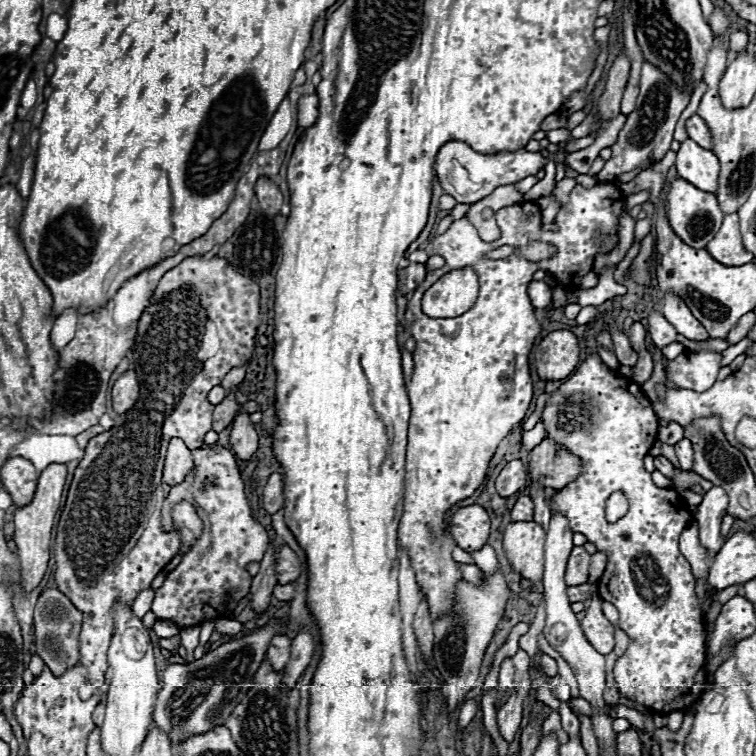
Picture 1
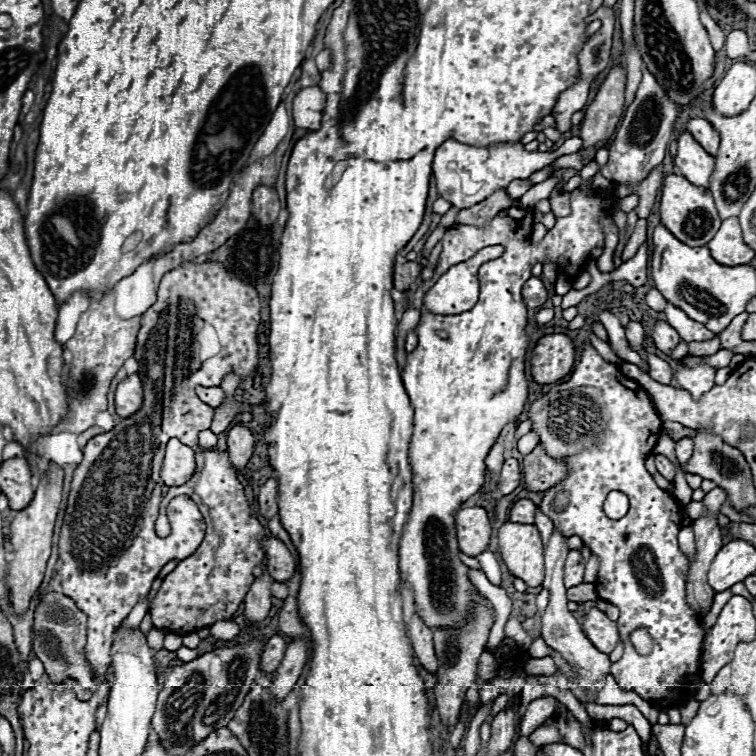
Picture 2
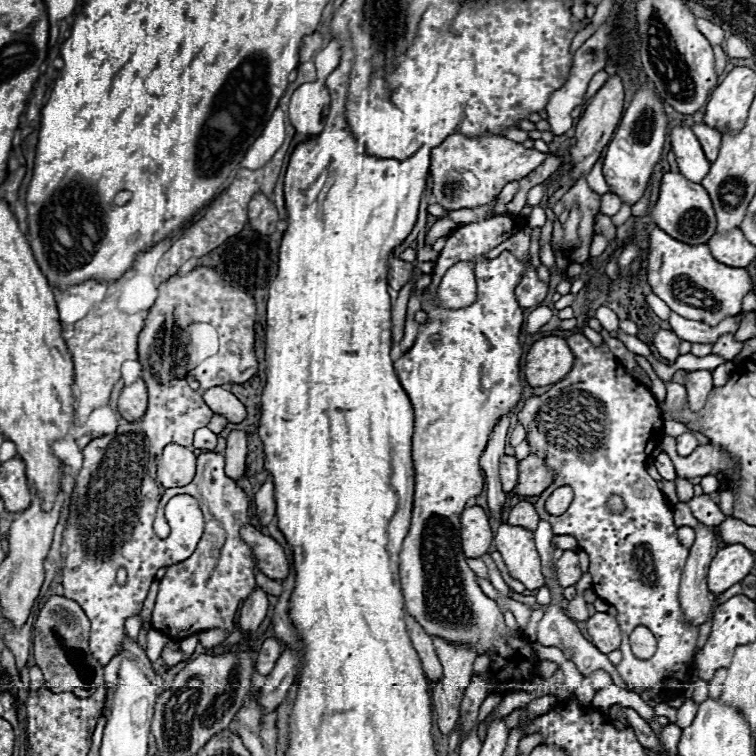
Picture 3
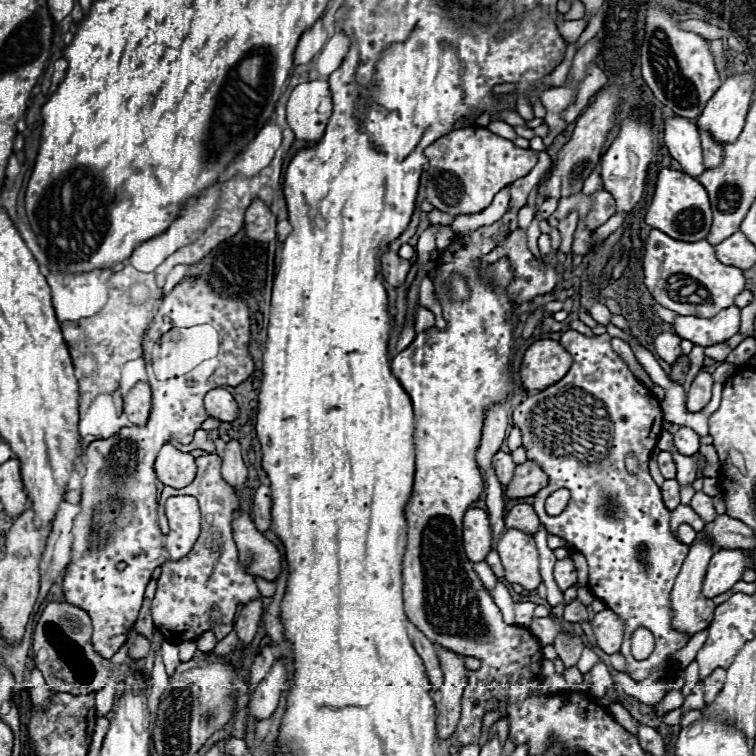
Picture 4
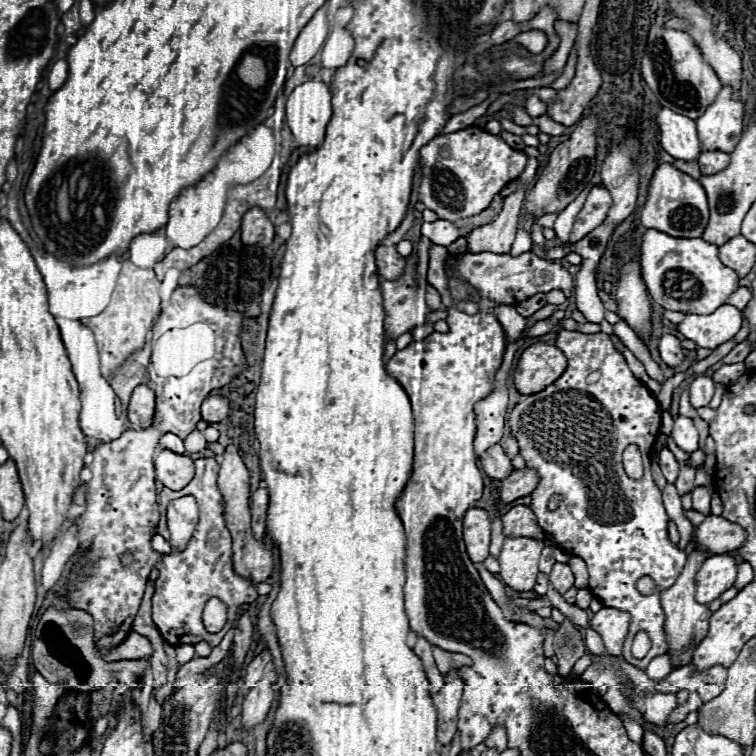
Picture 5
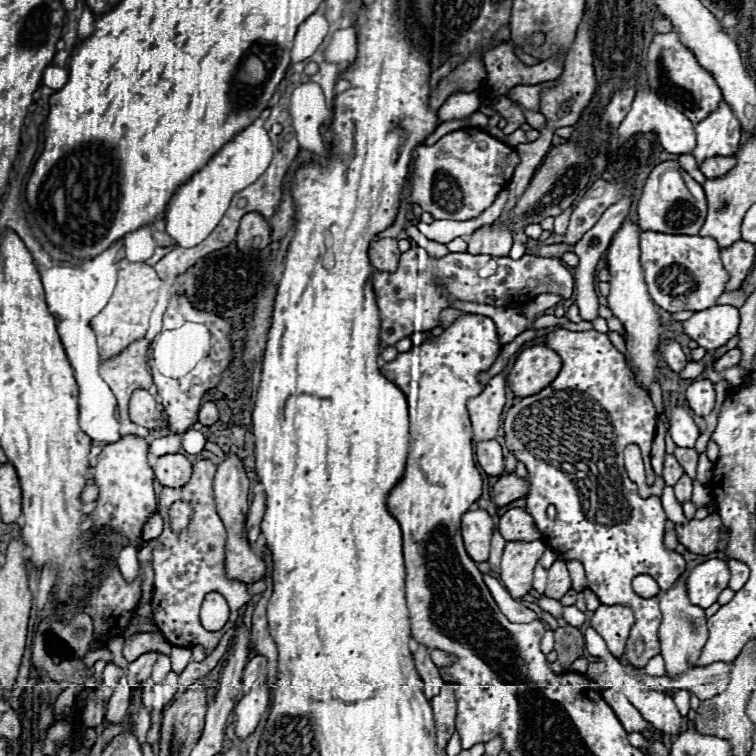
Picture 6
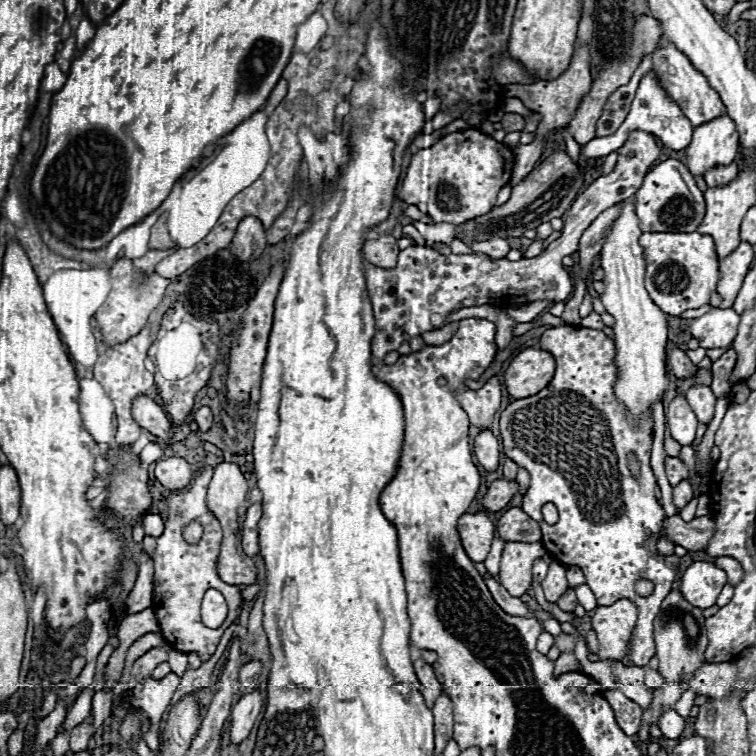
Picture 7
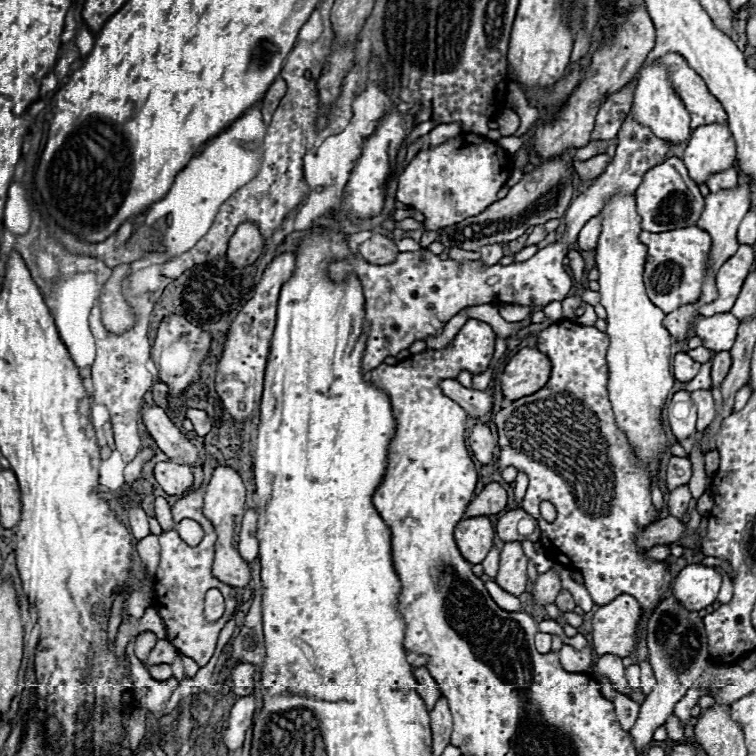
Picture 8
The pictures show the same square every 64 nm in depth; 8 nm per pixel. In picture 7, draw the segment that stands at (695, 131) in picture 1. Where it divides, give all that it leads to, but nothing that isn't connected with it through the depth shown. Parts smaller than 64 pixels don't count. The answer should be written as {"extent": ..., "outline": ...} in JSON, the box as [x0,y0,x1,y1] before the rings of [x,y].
{"extent":[704,162,738,186],"outline":[[[732,162],[728,166],[716,166],[716,168],[708,170],[704,174],[704,180],[708,186],[724,186],[726,182],[732,182],[736,178],[736,174],[738,174],[738,166],[736,166],[736,162]]]}

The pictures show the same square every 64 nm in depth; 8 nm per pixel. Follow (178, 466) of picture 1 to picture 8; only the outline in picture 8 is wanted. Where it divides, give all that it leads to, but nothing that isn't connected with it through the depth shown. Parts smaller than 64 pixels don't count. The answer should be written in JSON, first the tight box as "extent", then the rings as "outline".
{"extent":[154,462,192,498],"outline":[[[158,462],[154,468],[154,476],[162,490],[170,496],[180,498],[192,490],[192,470],[188,466],[176,462]]]}

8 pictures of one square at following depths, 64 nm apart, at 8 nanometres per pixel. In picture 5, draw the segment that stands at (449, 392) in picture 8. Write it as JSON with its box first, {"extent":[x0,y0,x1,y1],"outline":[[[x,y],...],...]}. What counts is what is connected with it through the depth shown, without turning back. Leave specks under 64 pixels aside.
{"extent":[474,340,518,456],"outline":[[[518,340],[509,343],[500,370],[494,378],[492,392],[474,404],[476,414],[476,436],[474,436],[474,450],[480,456],[486,452],[492,444],[498,444],[504,432],[506,422],[506,404],[508,404],[508,392],[506,392],[506,378],[512,367],[512,361],[518,350]]]}

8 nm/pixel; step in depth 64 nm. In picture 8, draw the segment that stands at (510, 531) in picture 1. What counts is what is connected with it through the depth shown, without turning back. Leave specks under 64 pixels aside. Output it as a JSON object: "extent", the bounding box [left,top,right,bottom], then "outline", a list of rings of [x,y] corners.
{"extent":[494,542,528,596],"outline":[[[506,542],[500,550],[500,570],[494,578],[508,594],[520,596],[526,592],[528,556],[524,556],[520,542]]]}

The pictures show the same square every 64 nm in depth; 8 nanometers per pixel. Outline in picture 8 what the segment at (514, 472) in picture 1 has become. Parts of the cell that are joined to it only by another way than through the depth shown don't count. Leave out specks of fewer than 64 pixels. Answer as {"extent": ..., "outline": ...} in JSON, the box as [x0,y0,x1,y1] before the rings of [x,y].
{"extent":[468,422,496,464],"outline":[[[476,422],[472,428],[468,428],[468,446],[482,464],[490,464],[494,460],[496,442],[486,424]]]}

